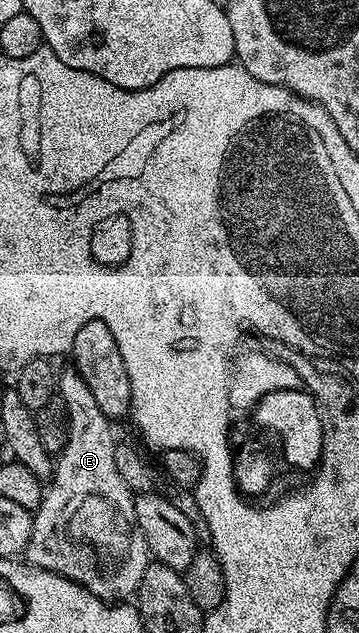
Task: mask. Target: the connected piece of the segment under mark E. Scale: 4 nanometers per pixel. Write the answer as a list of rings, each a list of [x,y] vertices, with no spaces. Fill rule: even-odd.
[[[68,366],[64,373],[59,373],[58,396],[59,399],[64,399],[62,407],[66,413],[66,439],[64,449],[58,453],[55,461],[44,501],[35,509],[32,517],[32,533],[26,549],[26,560],[35,568],[45,568],[65,576],[67,580],[73,580],[99,600],[124,602],[135,597],[142,582],[142,574],[148,569],[150,553],[134,514],[134,494],[128,489],[126,482],[122,482],[118,466],[114,466],[114,454],[118,447],[118,441],[112,437],[114,424],[106,414],[102,414],[102,410],[98,410],[98,402],[94,402],[90,386],[82,382],[75,367]]]

